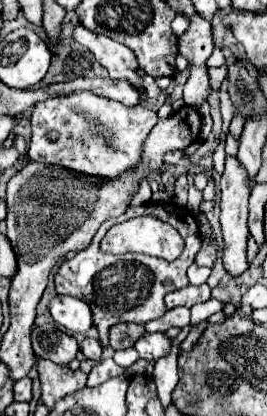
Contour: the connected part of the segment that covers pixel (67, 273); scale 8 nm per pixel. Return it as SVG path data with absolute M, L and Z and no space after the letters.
M147 202L145 206L129 206L121 218L137 218L141 214L149 214L159 218L161 222L171 224L185 238L185 250L177 260L165 262L161 258L151 258L145 254L119 254L119 256L103 254L99 250L99 240L101 240L101 228L99 228L91 244L85 250L79 250L73 258L65 260L55 274L55 288L59 294L81 298L91 306L93 322L95 322L95 328L99 330L99 340L103 346L109 346L107 332L113 324L119 324L119 322L145 324L149 320L161 318L167 312L165 300L163 300L165 294L189 284L185 272L193 264L195 254L201 248L201 234L199 234L197 220L187 208L177 206L173 202L169 204Z

